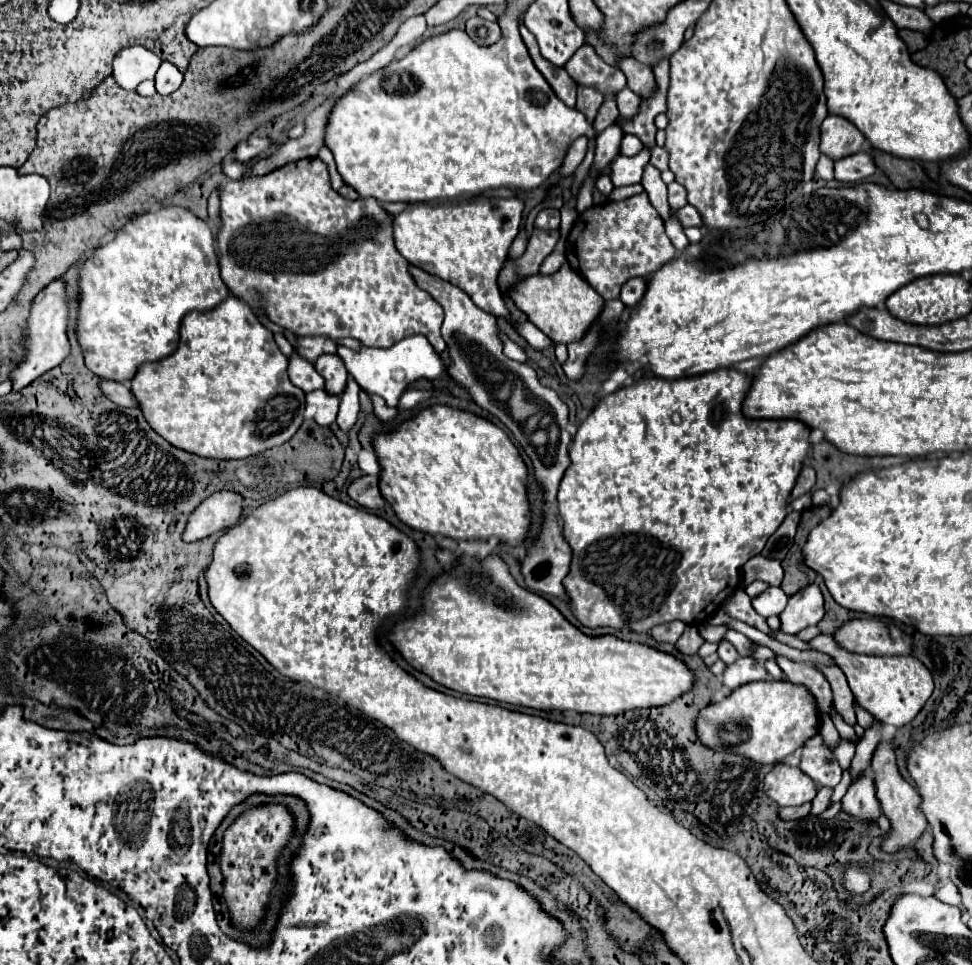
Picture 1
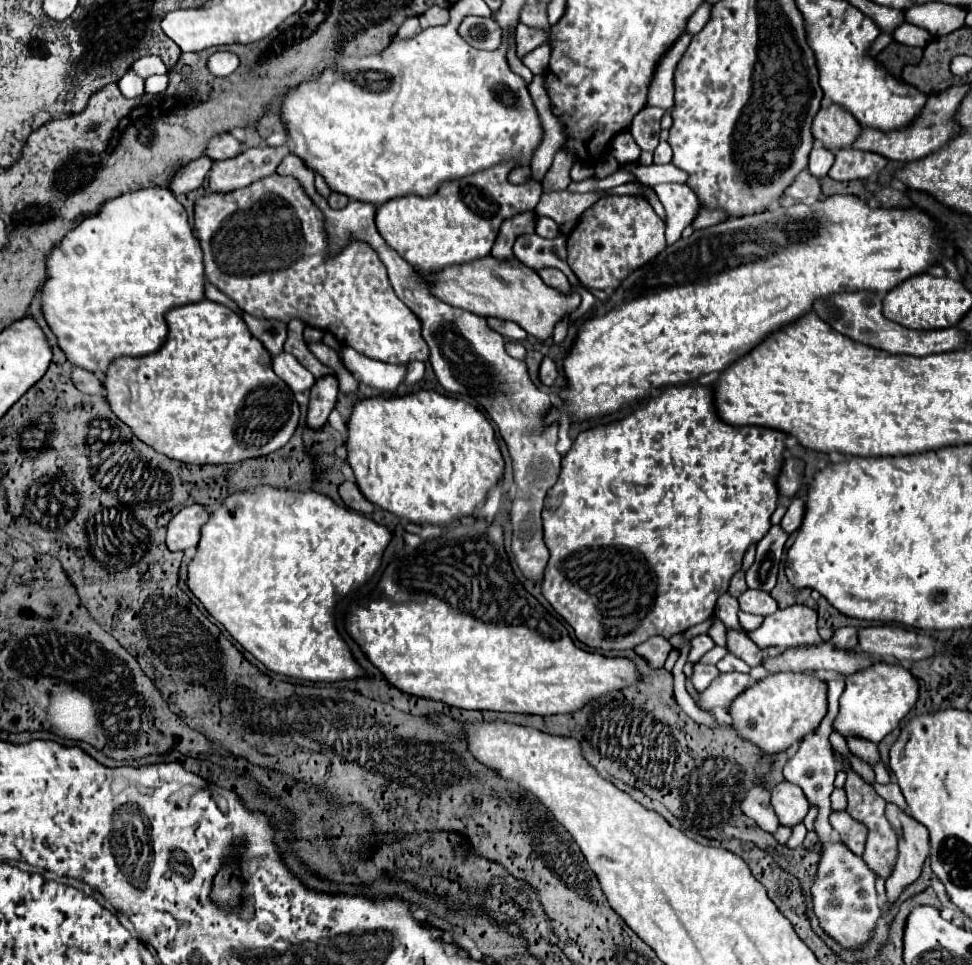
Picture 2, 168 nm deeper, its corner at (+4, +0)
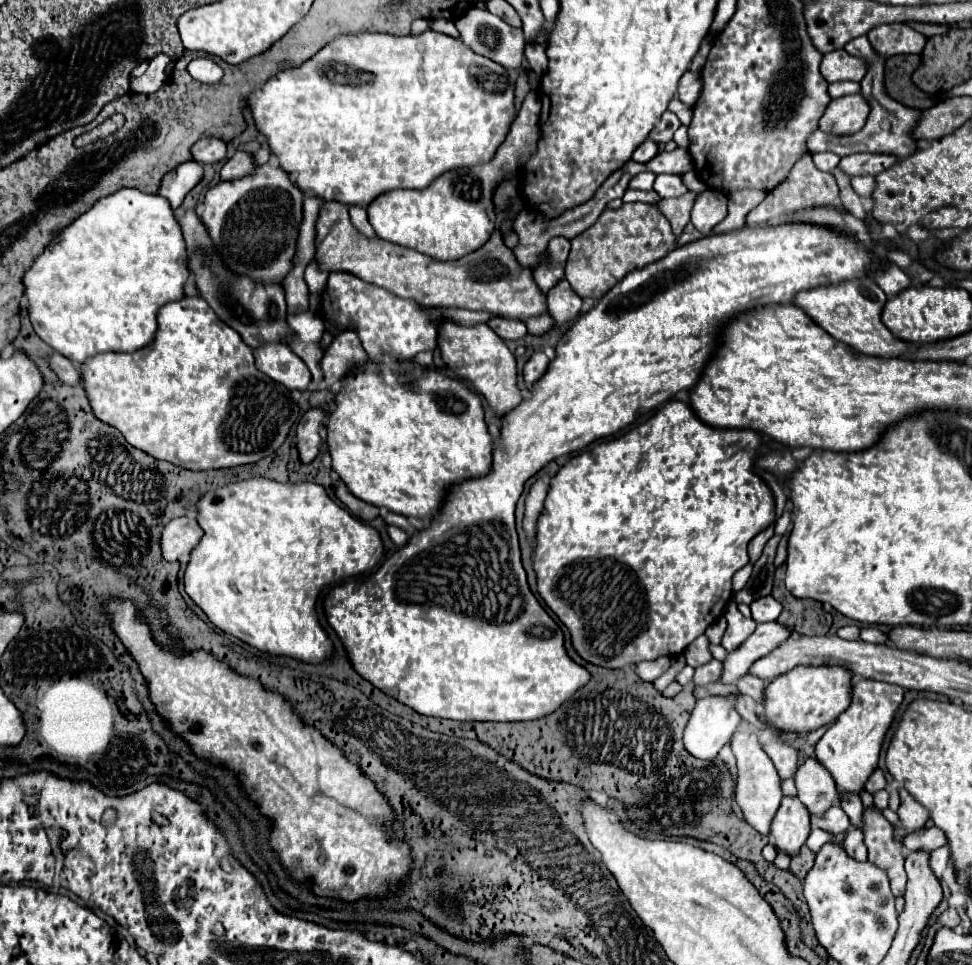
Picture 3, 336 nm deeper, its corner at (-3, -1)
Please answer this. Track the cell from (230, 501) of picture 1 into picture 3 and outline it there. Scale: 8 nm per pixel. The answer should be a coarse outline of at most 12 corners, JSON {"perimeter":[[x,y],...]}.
{"perimeter":[[174,518],[162,532],[168,562],[200,542],[196,518]]}

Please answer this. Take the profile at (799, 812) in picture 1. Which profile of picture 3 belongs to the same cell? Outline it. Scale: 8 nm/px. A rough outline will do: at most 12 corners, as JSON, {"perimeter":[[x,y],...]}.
{"perimeter":[[742,720],[732,736],[736,802],[768,836],[782,778]]}

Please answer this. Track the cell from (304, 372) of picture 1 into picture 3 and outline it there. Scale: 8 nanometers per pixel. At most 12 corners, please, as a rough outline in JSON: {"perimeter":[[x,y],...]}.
{"perimeter":[[288,344],[254,350],[260,372],[290,390],[312,382]]}

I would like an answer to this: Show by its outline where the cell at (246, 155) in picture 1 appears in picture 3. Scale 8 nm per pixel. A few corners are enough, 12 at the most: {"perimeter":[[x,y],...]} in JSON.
{"perimeter":[[200,138],[192,156],[202,164],[222,162],[228,146],[220,138]]}

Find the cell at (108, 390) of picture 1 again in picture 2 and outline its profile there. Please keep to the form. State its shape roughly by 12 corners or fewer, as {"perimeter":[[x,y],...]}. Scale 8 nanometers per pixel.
{"perimeter":[[71,369],[71,381],[81,393],[103,393],[99,375]]}

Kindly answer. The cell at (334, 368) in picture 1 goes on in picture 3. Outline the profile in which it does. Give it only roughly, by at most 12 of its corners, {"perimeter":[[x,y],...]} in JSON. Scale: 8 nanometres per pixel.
{"perimeter":[[310,408],[296,430],[302,462],[318,456],[328,412]]}

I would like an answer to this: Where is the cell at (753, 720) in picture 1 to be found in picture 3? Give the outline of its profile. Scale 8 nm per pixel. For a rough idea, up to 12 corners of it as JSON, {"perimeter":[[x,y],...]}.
{"perimeter":[[796,666],[764,688],[762,716],[808,734],[850,704],[838,666]]}

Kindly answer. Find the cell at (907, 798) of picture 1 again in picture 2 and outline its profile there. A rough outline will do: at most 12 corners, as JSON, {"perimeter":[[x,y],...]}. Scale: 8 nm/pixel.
{"perimeter":[[897,805],[887,819],[899,833],[899,857],[887,879],[883,913],[915,883],[929,855],[929,833]]}

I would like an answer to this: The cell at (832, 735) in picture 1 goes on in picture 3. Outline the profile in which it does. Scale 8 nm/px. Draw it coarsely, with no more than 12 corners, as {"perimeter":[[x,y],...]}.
{"perimeter":[[862,810],[868,860],[886,870],[904,894],[904,844],[882,810]]}

